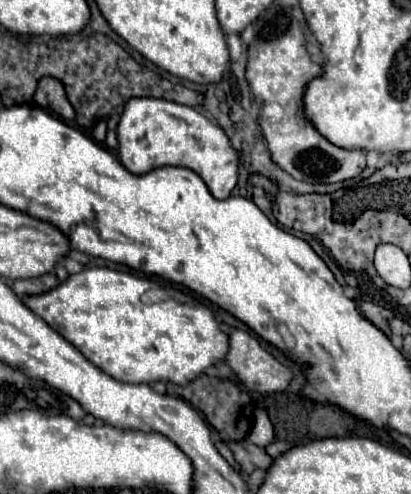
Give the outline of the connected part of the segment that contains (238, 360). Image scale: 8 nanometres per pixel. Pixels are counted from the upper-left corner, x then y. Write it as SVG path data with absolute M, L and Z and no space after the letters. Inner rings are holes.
M232 331L230 333L230 351L226 357L226 365L232 367L232 371L238 375L238 379L244 383L244 387L248 391L254 393L278 393L278 391L286 391L286 387L290 385L294 371L280 363L268 349L264 349L260 345L260 341L246 333L246 331Z

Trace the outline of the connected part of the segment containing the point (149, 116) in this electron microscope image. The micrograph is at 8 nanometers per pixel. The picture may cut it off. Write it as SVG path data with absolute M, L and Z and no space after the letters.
M134 97L126 103L118 123L118 143L122 165L136 175L164 165L188 167L204 179L216 199L228 199L238 185L240 153L232 147L224 129L194 107L154 97Z

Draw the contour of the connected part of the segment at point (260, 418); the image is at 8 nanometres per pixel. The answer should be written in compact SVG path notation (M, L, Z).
M256 409L256 421L248 435L248 441L265 448L274 441L274 429L269 414L262 409Z

